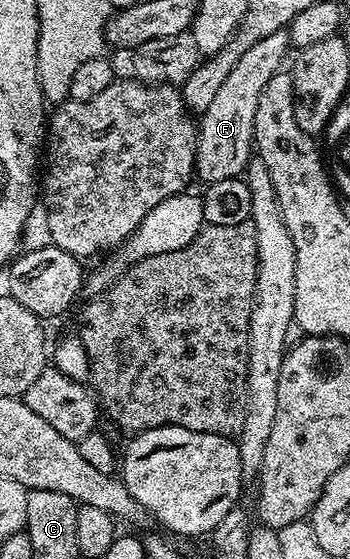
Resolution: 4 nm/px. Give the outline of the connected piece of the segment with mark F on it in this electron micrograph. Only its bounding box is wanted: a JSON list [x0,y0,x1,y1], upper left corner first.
[195,29,289,184]

